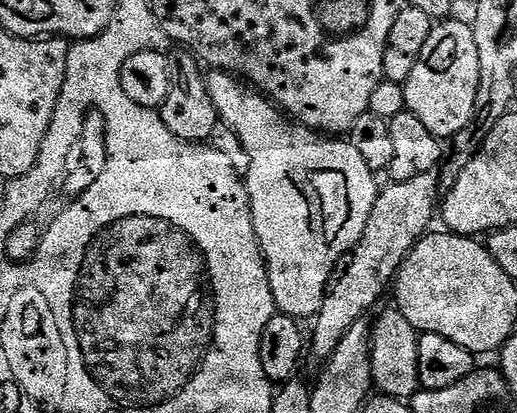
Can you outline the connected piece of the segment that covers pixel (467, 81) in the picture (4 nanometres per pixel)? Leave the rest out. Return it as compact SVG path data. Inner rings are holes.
M445 20L440 24L434 25L431 36L427 36L427 45L423 47L423 56L419 56L419 64L415 64L415 68L411 71L411 76L403 83L405 88L405 108L426 126L427 132L431 132L436 138L442 140L452 140L456 134L463 128L467 128L467 124L471 124L473 114L477 110L475 104L475 96L479 88L479 48L475 48L475 36L473 35L473 27L468 21L465 22L449 22L453 20Z

